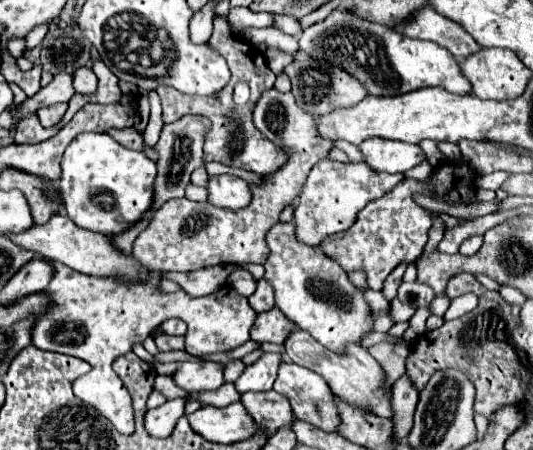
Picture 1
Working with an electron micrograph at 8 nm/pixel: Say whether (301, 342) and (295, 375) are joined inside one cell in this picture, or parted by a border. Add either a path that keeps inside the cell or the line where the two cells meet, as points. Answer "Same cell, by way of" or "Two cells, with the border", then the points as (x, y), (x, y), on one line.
Two cells, with the border (286, 359), (304, 368), (309, 368), (322, 376), (332, 389), (333, 395)

